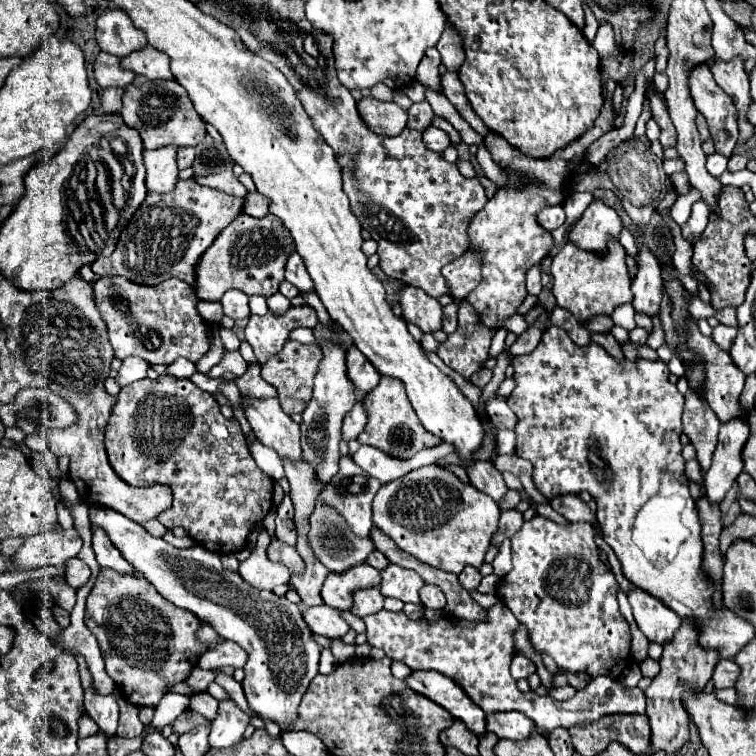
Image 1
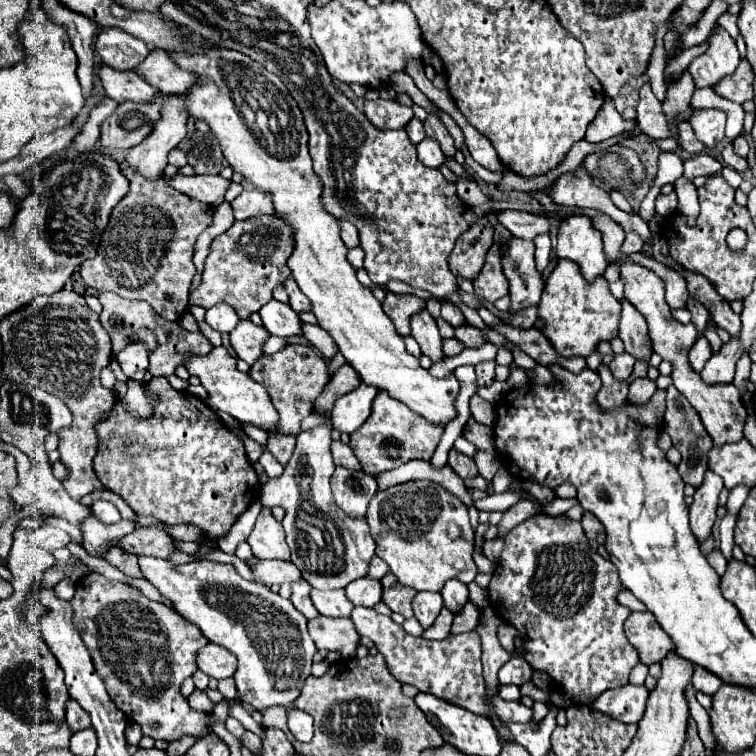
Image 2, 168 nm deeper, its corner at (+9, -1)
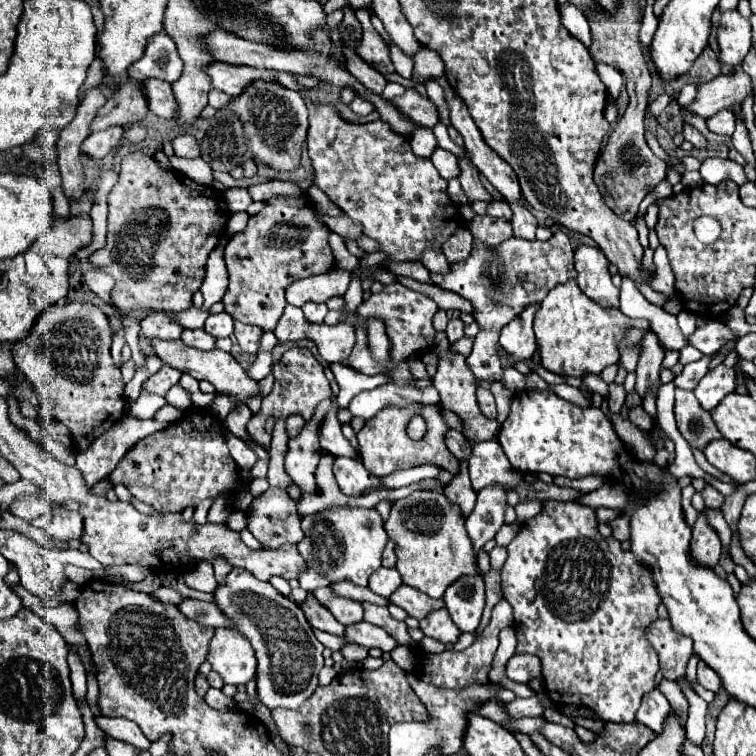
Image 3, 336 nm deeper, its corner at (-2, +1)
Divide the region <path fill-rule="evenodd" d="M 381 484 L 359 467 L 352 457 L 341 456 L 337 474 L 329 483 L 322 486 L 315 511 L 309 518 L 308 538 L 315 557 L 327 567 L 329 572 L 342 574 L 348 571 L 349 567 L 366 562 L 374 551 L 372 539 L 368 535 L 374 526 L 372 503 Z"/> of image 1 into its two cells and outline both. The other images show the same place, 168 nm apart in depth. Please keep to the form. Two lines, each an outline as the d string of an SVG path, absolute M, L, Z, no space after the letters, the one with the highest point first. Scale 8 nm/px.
M341 456L338 461L337 474L331 478L329 483L322 486L319 498L322 503L333 507L341 517L345 518L348 527L355 535L364 537L369 535L372 526L374 526L372 503L375 495L379 492L381 484L375 477L371 477L367 471L359 467L352 457Z
M319 497L316 502L315 511L313 511L309 518L309 523L310 531L308 538L311 548L313 548L313 553L327 567L329 572L342 574L348 571L349 567L366 562L368 556L374 551L374 545L370 537L355 535L351 528L348 527L345 518L341 517L333 507L322 503Z

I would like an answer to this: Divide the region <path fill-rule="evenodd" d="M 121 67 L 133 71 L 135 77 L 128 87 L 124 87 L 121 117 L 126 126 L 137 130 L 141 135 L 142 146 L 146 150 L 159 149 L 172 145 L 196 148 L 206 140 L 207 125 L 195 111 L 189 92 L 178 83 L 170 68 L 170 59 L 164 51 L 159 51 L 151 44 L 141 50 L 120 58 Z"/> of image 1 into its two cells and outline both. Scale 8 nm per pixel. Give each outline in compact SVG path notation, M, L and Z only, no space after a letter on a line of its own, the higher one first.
M151 44L145 45L141 50L132 51L132 54L120 58L121 67L141 74L146 79L164 80L173 79L170 68L170 59L164 51L159 51Z
M135 74L132 83L124 87L120 114L126 126L137 130L141 135L142 146L146 150L159 149L168 145L178 148L182 146L196 148L208 136L207 125L195 111L189 92L175 78L154 80Z

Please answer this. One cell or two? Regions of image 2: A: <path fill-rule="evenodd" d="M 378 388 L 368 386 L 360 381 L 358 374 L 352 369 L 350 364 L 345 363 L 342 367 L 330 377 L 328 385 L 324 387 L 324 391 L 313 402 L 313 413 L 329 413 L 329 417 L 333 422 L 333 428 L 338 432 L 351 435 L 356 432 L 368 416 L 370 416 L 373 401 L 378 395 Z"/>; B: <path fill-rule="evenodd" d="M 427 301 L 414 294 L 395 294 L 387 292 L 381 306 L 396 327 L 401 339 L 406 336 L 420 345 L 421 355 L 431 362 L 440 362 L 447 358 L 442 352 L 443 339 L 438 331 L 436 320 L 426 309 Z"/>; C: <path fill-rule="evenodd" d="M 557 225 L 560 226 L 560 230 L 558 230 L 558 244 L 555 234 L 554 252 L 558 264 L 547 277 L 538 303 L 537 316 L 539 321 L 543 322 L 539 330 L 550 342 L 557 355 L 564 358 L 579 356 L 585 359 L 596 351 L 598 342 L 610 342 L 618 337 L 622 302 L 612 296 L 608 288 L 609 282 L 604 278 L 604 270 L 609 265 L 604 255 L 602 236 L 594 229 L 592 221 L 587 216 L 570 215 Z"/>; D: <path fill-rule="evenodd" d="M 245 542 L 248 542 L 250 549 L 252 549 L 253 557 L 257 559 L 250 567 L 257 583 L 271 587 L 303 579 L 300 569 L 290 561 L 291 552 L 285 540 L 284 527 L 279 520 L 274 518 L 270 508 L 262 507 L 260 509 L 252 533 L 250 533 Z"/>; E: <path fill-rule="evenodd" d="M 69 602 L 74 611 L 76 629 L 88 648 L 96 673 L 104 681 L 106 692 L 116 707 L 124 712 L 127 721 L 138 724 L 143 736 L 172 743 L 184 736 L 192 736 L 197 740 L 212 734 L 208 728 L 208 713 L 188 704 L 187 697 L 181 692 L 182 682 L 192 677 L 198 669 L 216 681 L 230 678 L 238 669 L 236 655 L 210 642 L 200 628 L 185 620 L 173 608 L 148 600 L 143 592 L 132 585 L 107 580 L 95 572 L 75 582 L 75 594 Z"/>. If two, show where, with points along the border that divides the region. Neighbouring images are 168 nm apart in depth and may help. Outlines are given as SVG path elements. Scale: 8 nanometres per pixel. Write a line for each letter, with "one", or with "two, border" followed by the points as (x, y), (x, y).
A: two, border (361, 383), (341, 395), (332, 404), (329, 413)
B: two, border (424, 310), (419, 311), (410, 319), (410, 337)
C: two, border (558, 259), (573, 261), (580, 274), (589, 282), (603, 275)
D: two, border (257, 559), (277, 558), (289, 561)
E: two, border (209, 641), (195, 655), (195, 663), (198, 668)

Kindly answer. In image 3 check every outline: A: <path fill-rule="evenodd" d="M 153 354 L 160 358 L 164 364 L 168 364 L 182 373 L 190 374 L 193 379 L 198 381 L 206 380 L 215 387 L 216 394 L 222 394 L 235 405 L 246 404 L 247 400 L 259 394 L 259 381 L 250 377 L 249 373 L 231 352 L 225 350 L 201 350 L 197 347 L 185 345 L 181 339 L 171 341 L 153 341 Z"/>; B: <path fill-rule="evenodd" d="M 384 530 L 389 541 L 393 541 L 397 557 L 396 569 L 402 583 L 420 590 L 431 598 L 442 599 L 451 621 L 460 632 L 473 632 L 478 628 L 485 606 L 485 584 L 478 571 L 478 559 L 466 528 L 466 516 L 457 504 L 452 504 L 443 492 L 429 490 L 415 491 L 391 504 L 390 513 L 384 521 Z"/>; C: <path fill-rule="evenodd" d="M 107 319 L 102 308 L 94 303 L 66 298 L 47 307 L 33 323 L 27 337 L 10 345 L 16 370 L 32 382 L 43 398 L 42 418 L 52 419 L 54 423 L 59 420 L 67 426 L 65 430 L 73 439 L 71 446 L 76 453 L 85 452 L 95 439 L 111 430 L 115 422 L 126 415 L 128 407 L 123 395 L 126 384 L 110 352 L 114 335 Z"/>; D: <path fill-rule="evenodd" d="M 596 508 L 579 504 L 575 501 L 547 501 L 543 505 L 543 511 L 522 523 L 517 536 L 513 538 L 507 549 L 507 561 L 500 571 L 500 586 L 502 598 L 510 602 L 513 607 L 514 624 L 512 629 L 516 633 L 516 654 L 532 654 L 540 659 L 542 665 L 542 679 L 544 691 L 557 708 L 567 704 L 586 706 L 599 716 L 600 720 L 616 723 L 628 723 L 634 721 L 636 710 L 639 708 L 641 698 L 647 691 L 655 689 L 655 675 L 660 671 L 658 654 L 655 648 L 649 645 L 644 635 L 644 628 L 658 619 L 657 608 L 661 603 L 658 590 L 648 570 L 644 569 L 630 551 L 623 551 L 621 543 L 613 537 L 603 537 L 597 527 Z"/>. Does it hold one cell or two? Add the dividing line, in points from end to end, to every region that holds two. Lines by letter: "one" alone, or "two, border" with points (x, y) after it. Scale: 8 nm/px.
A: one
B: two, border (479, 572), (473, 575), (462, 575), (453, 581), (444, 590), (442, 599)
C: one
D: one

